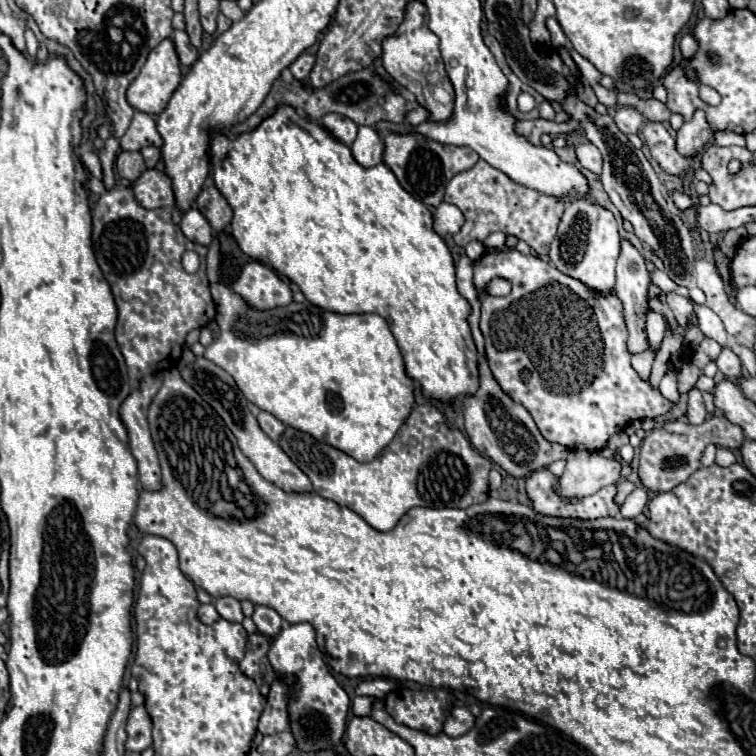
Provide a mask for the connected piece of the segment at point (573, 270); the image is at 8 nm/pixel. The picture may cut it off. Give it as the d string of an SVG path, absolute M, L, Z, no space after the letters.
M586 198L568 202L554 242L550 246L550 262L564 274L588 284L592 290L610 292L614 288L614 266L620 252L618 222L610 210Z

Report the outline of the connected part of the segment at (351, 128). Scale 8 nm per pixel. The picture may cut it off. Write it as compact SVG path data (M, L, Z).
M336 114L324 116L322 128L328 130L330 136L334 136L338 142L346 146L350 146L356 140L356 132L358 132L358 126L352 120L348 120L346 116L336 116Z

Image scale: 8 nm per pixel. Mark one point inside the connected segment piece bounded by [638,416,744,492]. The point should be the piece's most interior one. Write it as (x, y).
(668, 456)

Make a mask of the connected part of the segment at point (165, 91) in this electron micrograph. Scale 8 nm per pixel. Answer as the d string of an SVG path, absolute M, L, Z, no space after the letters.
M166 38L156 48L152 48L140 74L130 84L128 102L136 110L158 116L166 108L180 80L182 80L180 60L174 42Z

